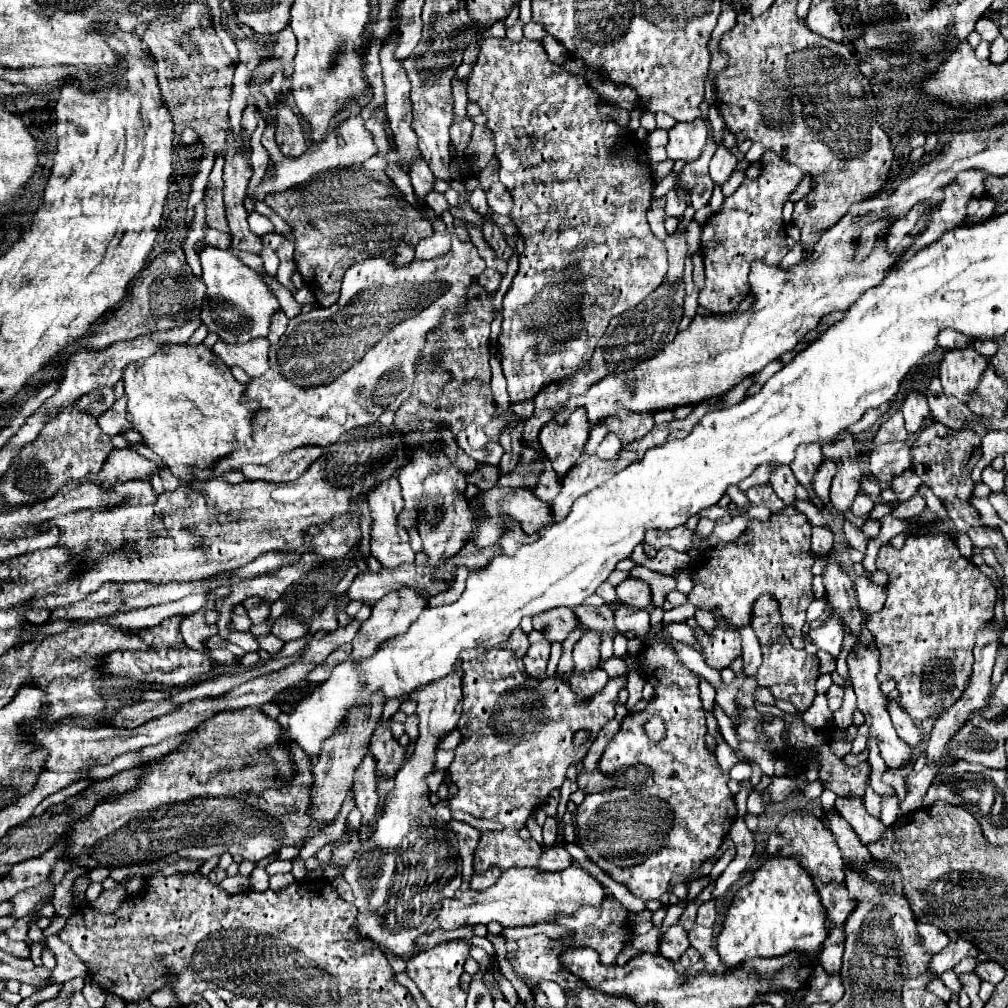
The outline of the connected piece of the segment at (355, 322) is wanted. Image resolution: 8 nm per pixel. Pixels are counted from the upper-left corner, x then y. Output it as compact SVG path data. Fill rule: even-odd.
M453 235L453 247L447 255L429 261L415 259L409 267L393 267L383 257L355 263L343 277L337 303L329 309L321 307L293 317L287 325L287 333L269 351L269 371L245 385L249 397L265 403L253 420L255 447L243 447L235 451L231 457L219 461L215 469L195 469L195 477L209 481L227 471L239 469L241 465L269 463L275 457L303 445L327 447L345 431L375 423L383 411L397 411L399 405L411 395L417 375L415 367L421 359L427 333L439 329L447 311L453 315L461 315L465 311L467 291L477 281L477 275L483 273L483 269L485 261L479 257L475 245L461 241L457 235Z

